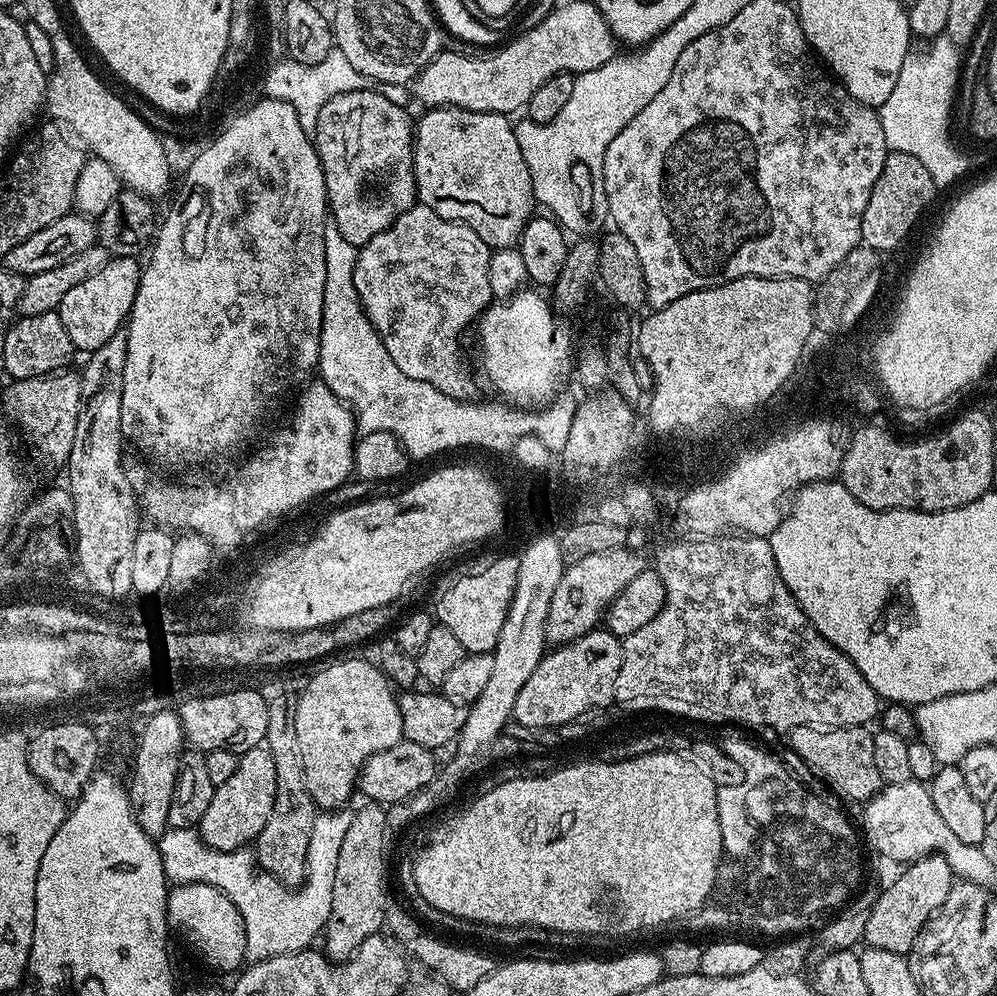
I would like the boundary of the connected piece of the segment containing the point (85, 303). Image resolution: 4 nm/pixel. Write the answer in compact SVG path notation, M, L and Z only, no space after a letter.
M117 256L109 259L108 264L98 274L92 274L86 282L80 282L66 294L66 298L62 298L58 311L62 318L62 326L66 326L66 334L70 334L73 349L80 351L81 348L81 353L84 354L92 352L98 346L102 346L102 342L110 342L110 338L114 338L114 334L125 327L128 315L132 313L134 298L140 289L141 271L142 264L137 257Z

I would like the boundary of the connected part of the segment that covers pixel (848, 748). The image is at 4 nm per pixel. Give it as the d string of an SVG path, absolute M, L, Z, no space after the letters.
M798 726L787 733L792 752L817 776L825 780L844 800L867 802L882 790L878 765L874 762L874 735L867 727L821 728Z

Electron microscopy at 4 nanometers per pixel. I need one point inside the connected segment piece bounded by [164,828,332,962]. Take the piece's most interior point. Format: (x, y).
(273, 928)

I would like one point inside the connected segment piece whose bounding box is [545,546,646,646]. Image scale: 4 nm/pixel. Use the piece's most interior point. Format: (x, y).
(588, 587)

